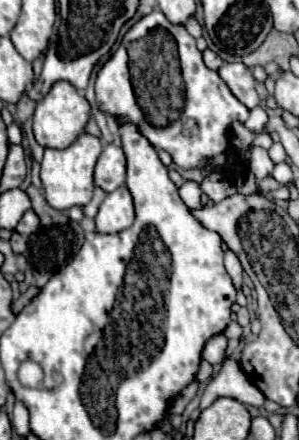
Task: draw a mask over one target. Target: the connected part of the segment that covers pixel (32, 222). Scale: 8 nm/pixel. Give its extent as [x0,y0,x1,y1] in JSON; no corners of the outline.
[16,210,40,236]

